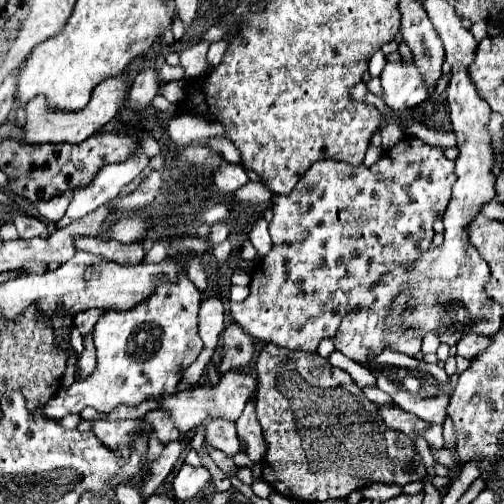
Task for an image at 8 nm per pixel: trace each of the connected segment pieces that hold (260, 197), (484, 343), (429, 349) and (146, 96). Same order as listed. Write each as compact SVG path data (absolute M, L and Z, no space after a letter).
M245 183L243 189L235 191L234 198L245 205L249 203L267 203L273 197L273 193L263 183Z
M469 335L463 337L456 345L457 355L465 357L465 359L475 359L479 353L483 353L487 347L491 345L489 337L477 337L477 335Z
M435 331L428 332L423 337L421 352L424 355L428 353L436 353L439 345L439 335L437 335Z
M143 69L135 77L135 83L133 83L131 91L129 91L129 107L131 107L131 111L143 111L153 101L157 91L159 91L157 71Z

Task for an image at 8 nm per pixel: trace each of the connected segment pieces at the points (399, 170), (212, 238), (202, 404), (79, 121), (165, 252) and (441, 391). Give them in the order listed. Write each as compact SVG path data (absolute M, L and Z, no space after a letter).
M403 137L403 141L393 151L385 153L383 159L379 159L373 167L365 167L365 165L353 167L349 163L339 163L339 161L317 161L317 163L313 163L289 195L285 195L285 197L275 195L273 197L275 217L269 223L269 233L273 237L273 249L253 269L251 283L249 283L249 291L251 291L249 297L243 303L231 303L233 319L243 327L245 333L249 333L251 337L255 337L263 343L275 343L275 345L285 347L289 351L315 353L321 339L335 335L337 325L341 323L341 317L345 317L345 309L351 309L351 307L357 307L357 305L369 305L369 301L373 301L373 293L369 293L369 289L373 289L373 281L377 281L377 277L383 277L385 273L389 273L389 269L393 269L393 265L401 265L401 261L415 261L423 251L429 249L433 233L435 233L433 231L435 217L437 219L443 217L443 213L445 213L445 209L451 201L451 185L455 181L453 167L455 167L455 161L449 161L443 155L443 147L429 145L429 143L425 143L417 137Z
M217 223L217 225L213 225L211 235L207 237L207 241L211 245L217 245L217 243L223 243L227 237L229 237L229 227L225 227L225 223Z
M227 371L221 379L221 383L217 383L215 387L205 385L205 387L193 387L191 391L183 391L179 395L165 395L159 397L161 401L161 409L169 411L177 429L181 433L187 433L189 429L199 427L205 419L227 419L227 421L237 421L243 413L243 407L249 399L255 397L255 389L257 389L257 379L253 375L245 375L245 373L237 373L237 371Z
M125 75L113 77L109 81L103 81L93 89L93 97L89 105L85 105L79 111L65 111L65 109L51 109L47 107L45 97L35 97L25 105L25 123L21 125L23 129L23 141L25 143L81 143L87 137L91 137L97 129L105 127L119 111L123 99L127 93L125 85Z
M167 239L157 241L157 243L153 245L153 249L145 255L145 261L143 261L143 263L159 263L159 261L163 261L163 259L171 257L169 249L171 249L171 243L169 243Z
M383 349L381 355L369 357L371 373L377 379L377 387L391 395L391 399L407 413L417 415L425 423L445 423L445 411L453 395L453 387L449 385L449 375L443 367L435 363L425 363L405 353L397 353L391 349Z

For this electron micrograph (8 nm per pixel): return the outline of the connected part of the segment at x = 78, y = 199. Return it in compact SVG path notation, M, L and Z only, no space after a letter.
M135 153L133 157L129 157L129 161L121 165L105 165L105 169L97 173L93 185L85 189L77 189L73 193L73 201L65 217L57 223L57 227L65 227L75 219L89 215L93 209L109 203L113 197L119 195L119 191L129 181L133 181L133 177L137 177L137 173L141 173L141 169L145 169L147 163L149 163L149 157L145 153Z

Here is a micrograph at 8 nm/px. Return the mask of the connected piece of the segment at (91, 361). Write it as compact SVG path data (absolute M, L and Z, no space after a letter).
M87 335L85 337L85 349L83 349L83 353L79 355L79 377L81 379L85 379L87 375L91 375L93 373L93 369L95 369L95 345L93 345L93 337L91 335Z

